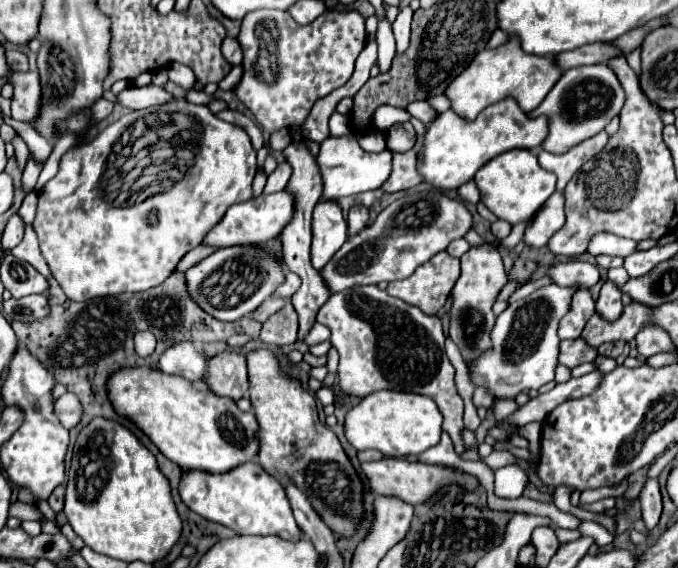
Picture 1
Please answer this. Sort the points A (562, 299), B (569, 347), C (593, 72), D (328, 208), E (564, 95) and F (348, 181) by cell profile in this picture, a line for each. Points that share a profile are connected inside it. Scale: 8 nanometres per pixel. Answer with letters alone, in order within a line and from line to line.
A
B
C E
D
F

